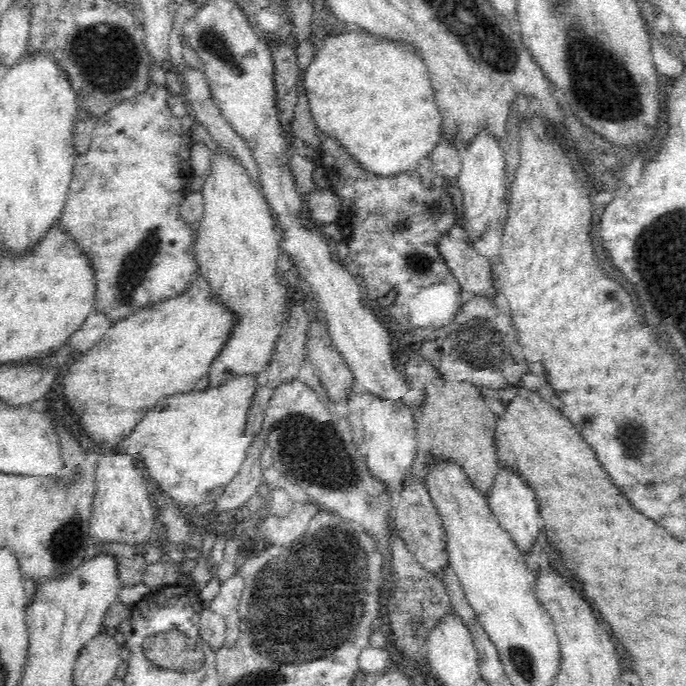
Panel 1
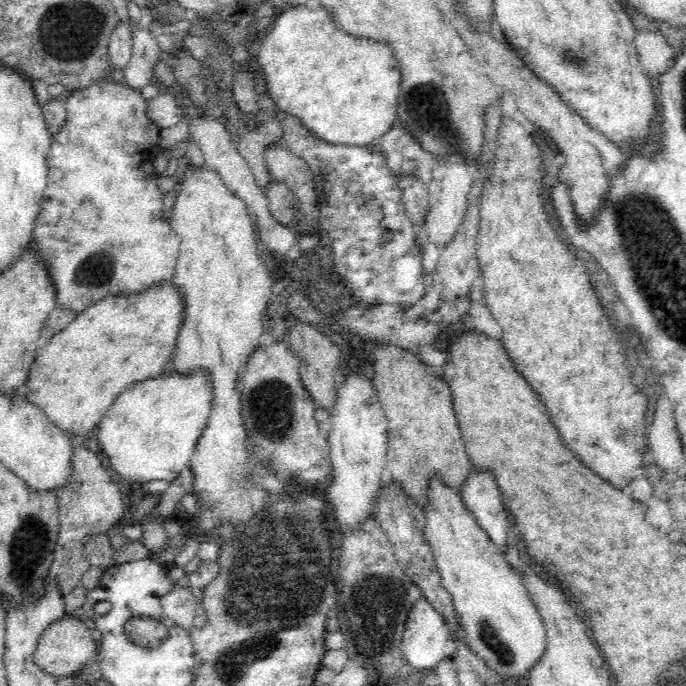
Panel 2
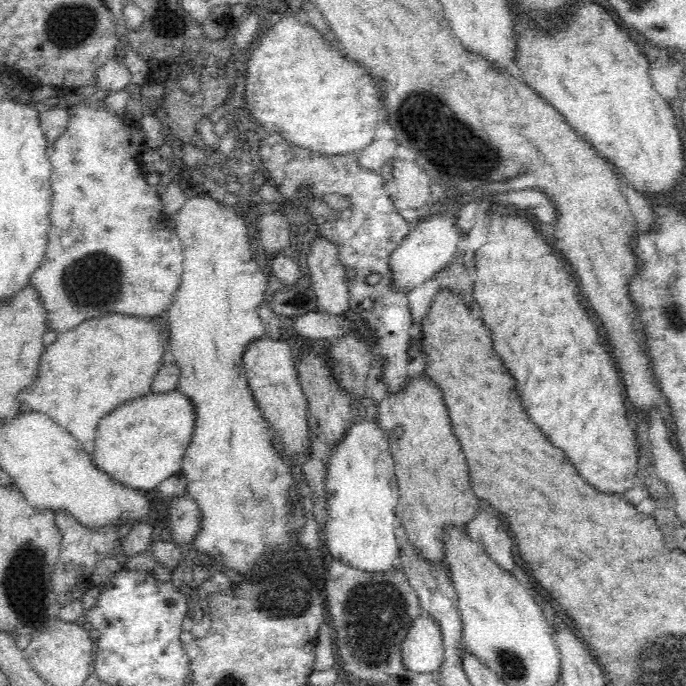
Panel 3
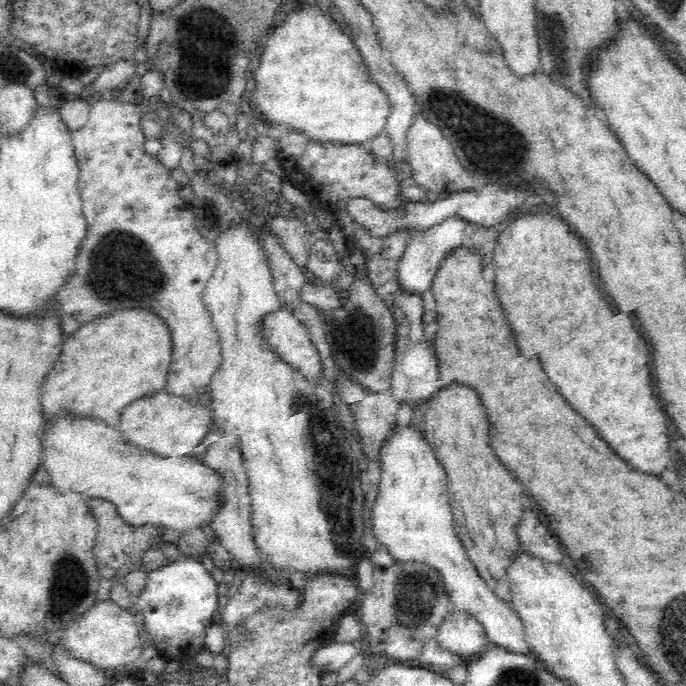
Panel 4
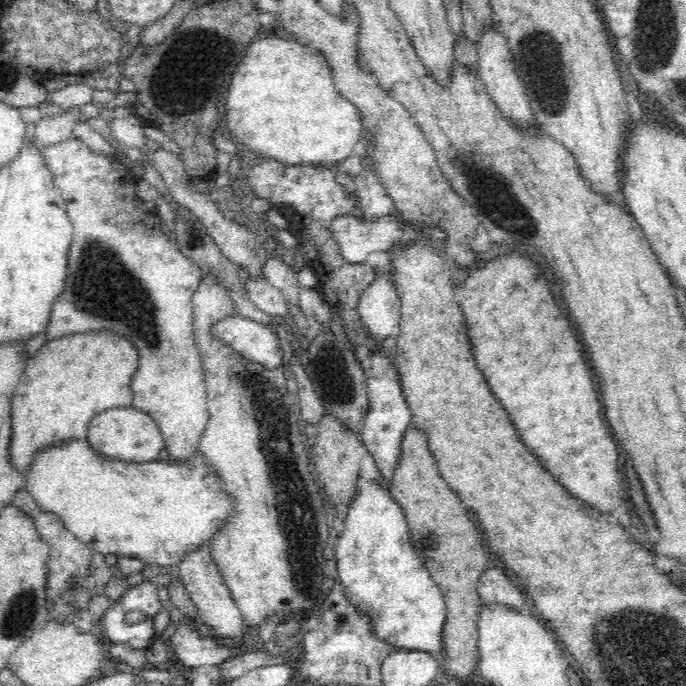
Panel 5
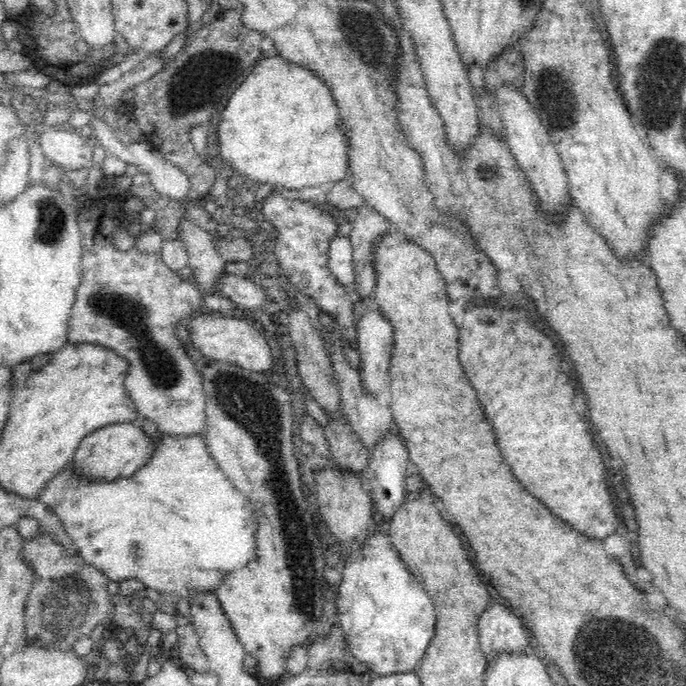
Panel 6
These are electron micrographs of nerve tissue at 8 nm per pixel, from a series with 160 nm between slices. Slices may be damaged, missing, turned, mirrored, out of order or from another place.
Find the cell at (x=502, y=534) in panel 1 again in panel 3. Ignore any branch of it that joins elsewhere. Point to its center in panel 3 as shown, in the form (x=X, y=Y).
(x=504, y=627)

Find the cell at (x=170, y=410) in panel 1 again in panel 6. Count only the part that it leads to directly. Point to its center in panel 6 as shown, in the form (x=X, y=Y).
(x=119, y=450)

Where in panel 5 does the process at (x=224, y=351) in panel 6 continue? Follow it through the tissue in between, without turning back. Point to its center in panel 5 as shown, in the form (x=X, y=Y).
(x=256, y=343)

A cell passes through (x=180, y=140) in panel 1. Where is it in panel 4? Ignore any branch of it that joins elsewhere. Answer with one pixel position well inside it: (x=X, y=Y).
(x=141, y=248)

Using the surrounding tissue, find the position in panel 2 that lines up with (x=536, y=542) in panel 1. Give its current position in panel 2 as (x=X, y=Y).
(x=503, y=507)

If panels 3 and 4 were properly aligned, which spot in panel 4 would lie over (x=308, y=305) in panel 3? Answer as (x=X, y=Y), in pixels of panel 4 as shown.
(x=335, y=283)

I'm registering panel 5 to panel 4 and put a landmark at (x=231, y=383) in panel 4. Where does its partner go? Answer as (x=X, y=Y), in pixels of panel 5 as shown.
(x=204, y=393)

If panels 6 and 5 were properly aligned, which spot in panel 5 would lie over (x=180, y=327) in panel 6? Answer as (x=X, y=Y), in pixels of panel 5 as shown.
(x=178, y=317)

